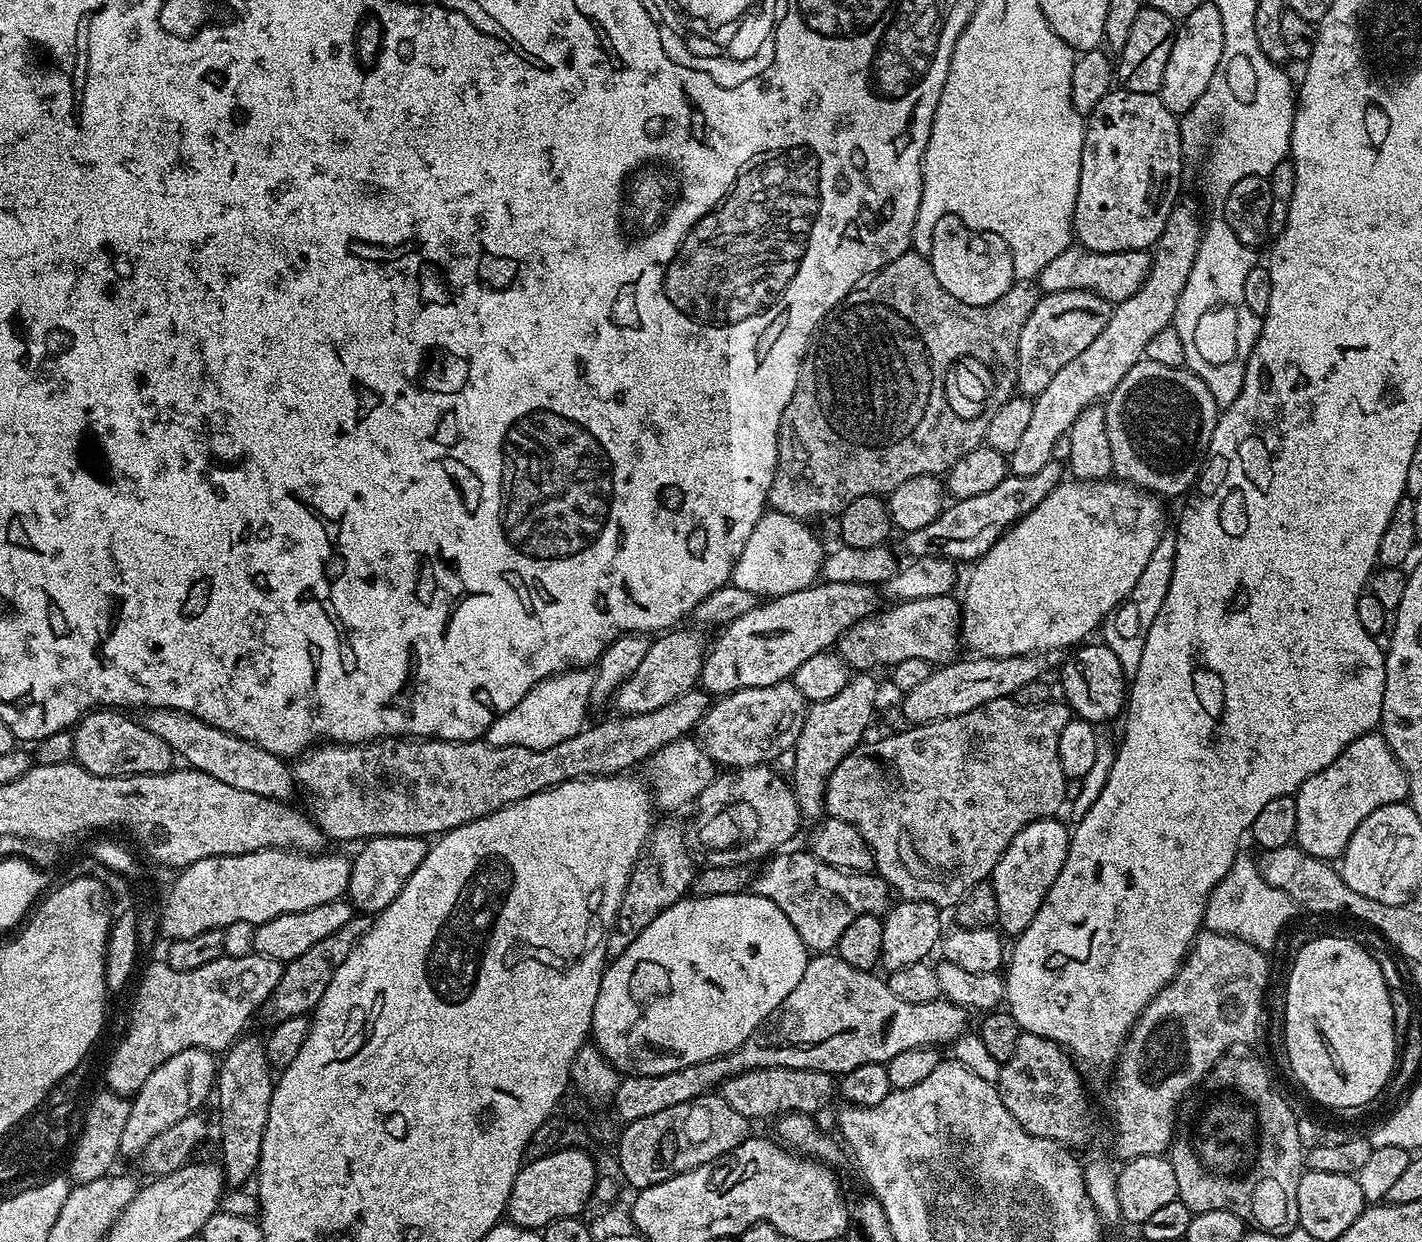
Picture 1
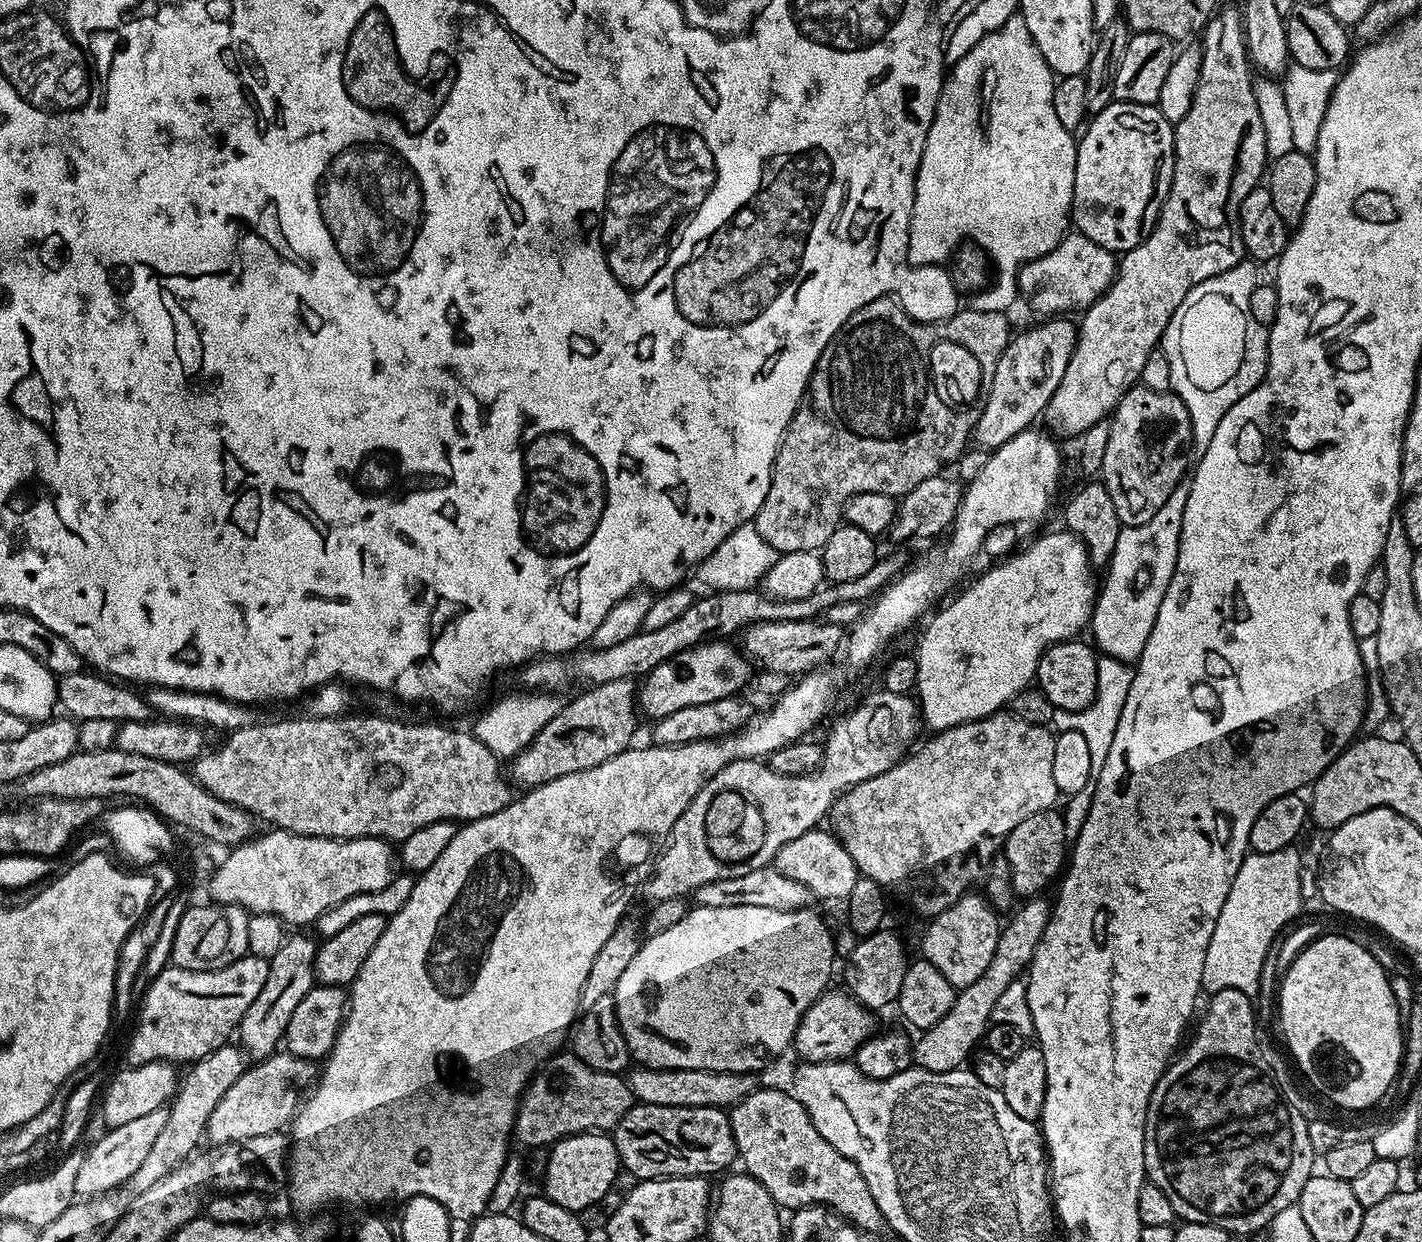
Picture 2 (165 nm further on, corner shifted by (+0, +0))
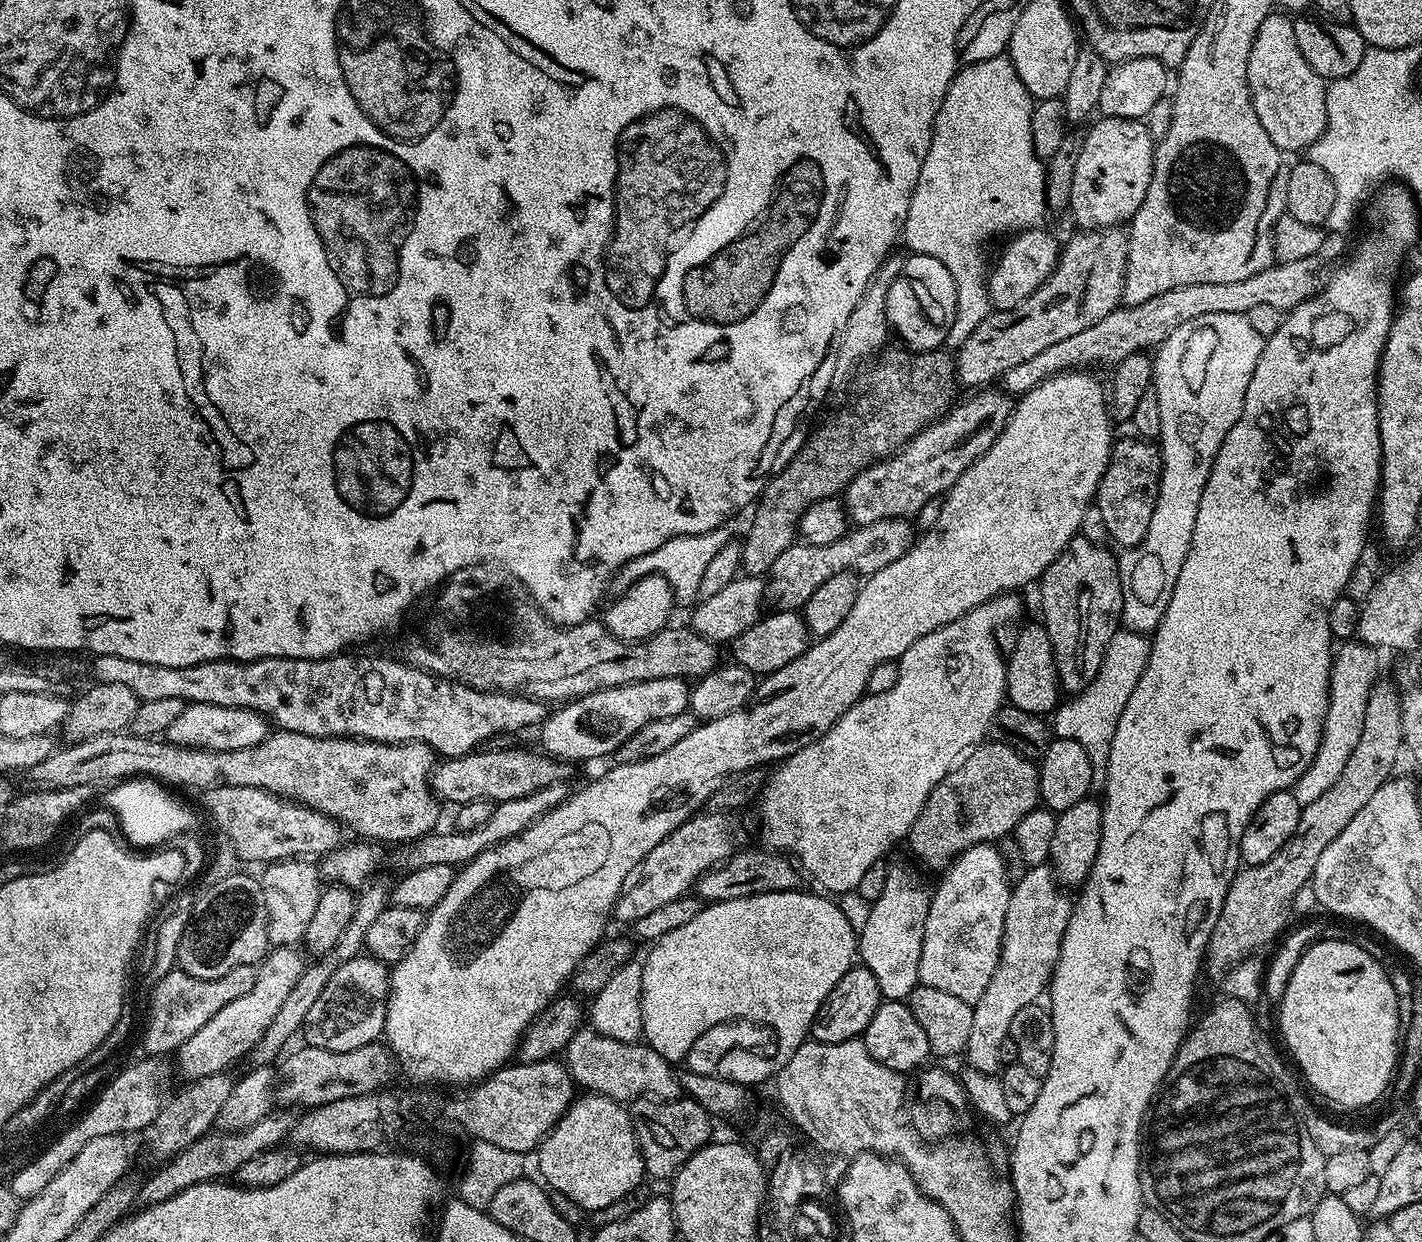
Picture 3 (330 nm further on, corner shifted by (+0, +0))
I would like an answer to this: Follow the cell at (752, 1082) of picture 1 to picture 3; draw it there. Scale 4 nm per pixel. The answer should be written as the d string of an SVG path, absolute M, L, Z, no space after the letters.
M584 1026L564 1047L562 1060L581 1089L611 1100L631 1102L651 1098L662 1101L679 1100L682 1096L682 1080L672 1069L675 1067L647 1042L618 1042L618 1038L606 1038L591 1026Z

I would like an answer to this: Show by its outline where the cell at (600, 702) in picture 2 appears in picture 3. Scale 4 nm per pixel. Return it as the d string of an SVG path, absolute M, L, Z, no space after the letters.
M492 748L489 752L484 751L477 750L466 756L444 758L437 763L432 769L430 781L430 787L437 800L445 805L452 804L451 806L459 806L471 800L490 800L501 804L510 802L514 798L526 798L526 794L534 794L539 788L561 783L565 779L563 777L565 765L543 751L531 752L528 748Z

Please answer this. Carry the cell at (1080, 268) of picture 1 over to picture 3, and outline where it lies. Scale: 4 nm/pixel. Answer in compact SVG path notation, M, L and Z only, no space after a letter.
M1044 226L1025 228L1009 240L1012 241L1001 250L1000 257L993 264L991 261L987 269L988 297L992 299L992 307L996 310L1010 310L1018 306L1018 302L1030 298L1030 294L1034 294L1034 290L1038 290L1038 286L1042 286L1046 278L1055 272L1062 251L1061 241L1056 241Z

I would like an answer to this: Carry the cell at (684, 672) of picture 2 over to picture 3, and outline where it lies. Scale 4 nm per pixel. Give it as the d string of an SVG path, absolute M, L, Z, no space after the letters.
M650 678L650 682L634 682L613 688L603 688L576 700L559 705L556 713L549 715L539 725L539 747L547 755L561 761L596 760L599 756L611 757L622 742L626 742L642 726L658 718L674 718L674 714L689 711L690 684L687 679Z

